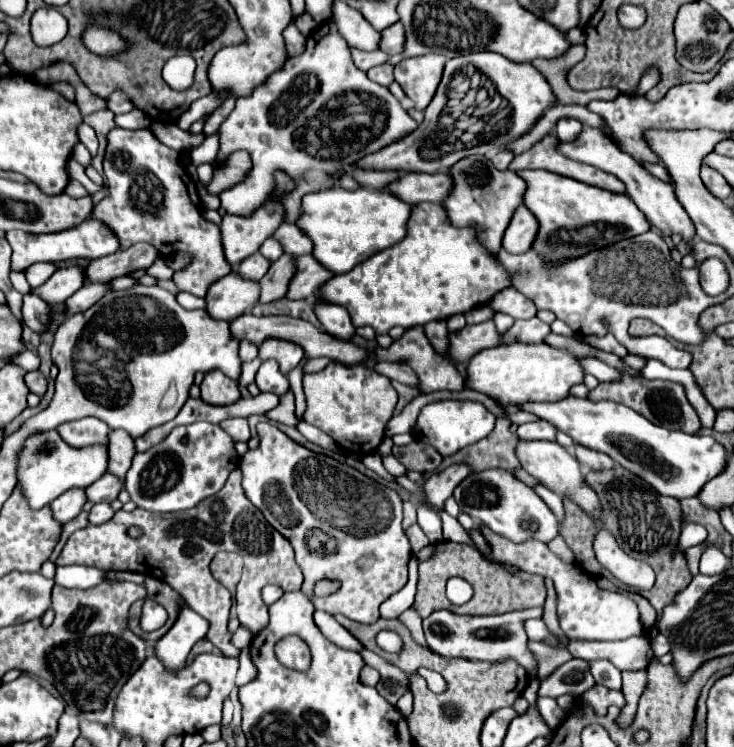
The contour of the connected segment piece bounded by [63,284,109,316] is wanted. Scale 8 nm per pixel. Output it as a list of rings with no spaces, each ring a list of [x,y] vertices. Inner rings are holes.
[[[87,284],[83,288],[79,288],[73,296],[69,296],[69,300],[65,300],[65,316],[77,314],[77,312],[85,312],[87,308],[91,308],[105,292],[109,290],[107,284]]]

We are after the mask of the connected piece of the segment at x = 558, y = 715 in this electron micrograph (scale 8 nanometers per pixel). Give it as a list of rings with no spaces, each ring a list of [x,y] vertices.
[[[537,696],[537,710],[541,712],[541,716],[547,720],[547,726],[551,730],[555,730],[561,720],[563,720],[563,710],[557,706],[557,702],[553,698],[543,698],[543,696]]]

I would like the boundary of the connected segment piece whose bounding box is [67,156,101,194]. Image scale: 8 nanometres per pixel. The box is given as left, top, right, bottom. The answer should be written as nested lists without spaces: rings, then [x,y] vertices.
[[[72,156],[69,158],[69,162],[67,162],[67,172],[71,179],[81,182],[81,184],[87,188],[89,194],[95,194],[97,190],[101,190],[101,188],[97,188],[97,186],[87,178],[85,168],[76,162]]]

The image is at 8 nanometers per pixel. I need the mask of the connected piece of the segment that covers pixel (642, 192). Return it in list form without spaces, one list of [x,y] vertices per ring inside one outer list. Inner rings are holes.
[[[585,126],[581,130],[581,136],[577,136],[577,140],[571,142],[559,142],[557,150],[561,154],[565,154],[567,158],[591,164],[595,168],[601,168],[605,172],[615,174],[619,180],[625,182],[629,198],[635,202],[635,206],[645,214],[645,218],[651,222],[651,226],[659,228],[665,236],[673,236],[673,232],[677,232],[683,242],[693,242],[695,240],[695,228],[693,228],[693,220],[689,220],[689,216],[685,216],[685,208],[681,208],[681,202],[677,200],[677,196],[673,196],[673,186],[657,180],[655,176],[649,174],[647,168],[643,168],[637,160],[633,160],[629,154],[621,152],[613,140],[609,140],[609,136],[605,136],[599,128],[589,128]]]

